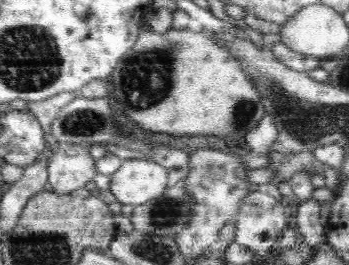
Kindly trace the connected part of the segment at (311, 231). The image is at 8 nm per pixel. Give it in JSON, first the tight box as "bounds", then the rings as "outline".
{"bounds":[292,198,327,247],"outline":[[[313,198],[300,202],[296,208],[292,208],[292,223],[300,231],[300,242],[317,247],[327,241],[327,227],[323,227],[319,222],[320,210],[319,201],[313,200]]]}

